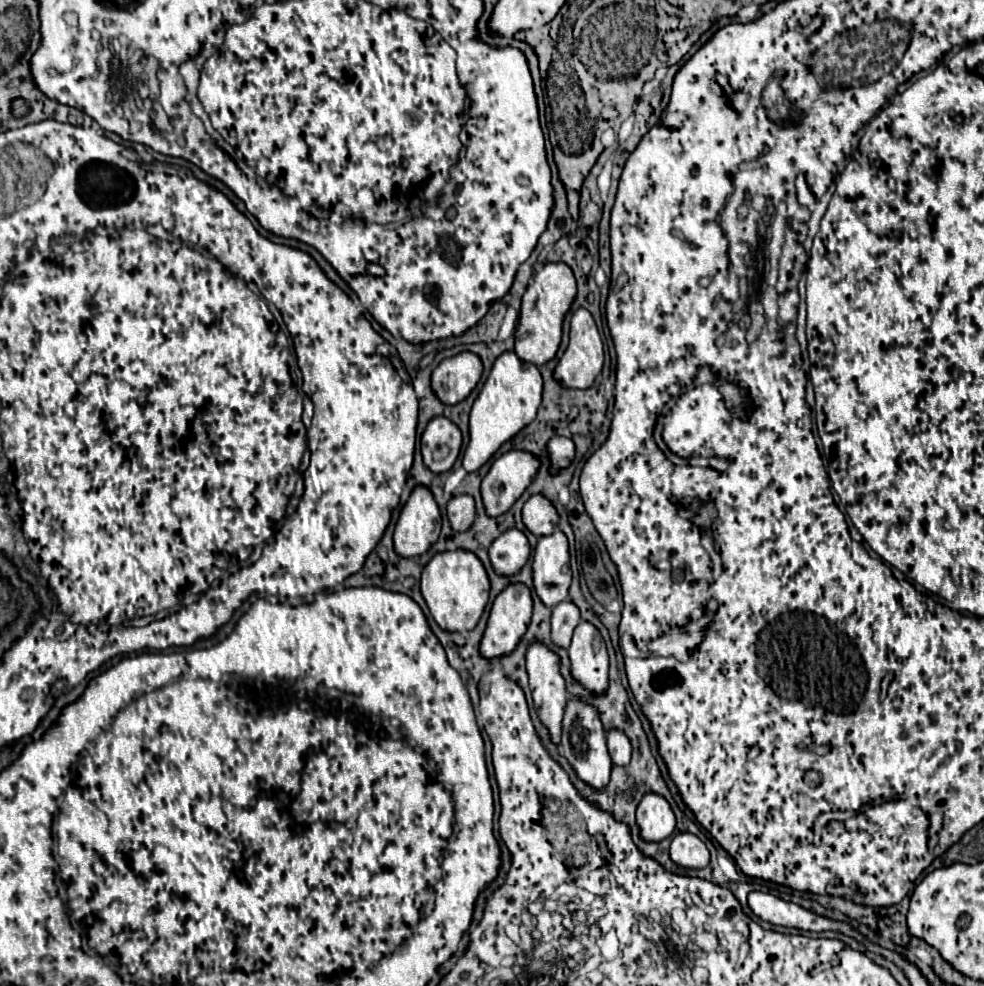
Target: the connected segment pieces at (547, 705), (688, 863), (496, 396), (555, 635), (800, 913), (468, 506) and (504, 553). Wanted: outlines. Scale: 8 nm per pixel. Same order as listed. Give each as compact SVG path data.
M538 640L530 642L528 652L526 652L526 670L530 676L530 690L532 690L538 716L548 726L552 740L560 742L560 722L562 722L562 712L566 706L566 682L560 674L560 656Z
M682 832L670 844L670 858L684 868L704 868L710 862L710 852L696 834Z
M504 352L496 358L470 412L470 442L462 460L466 472L478 472L480 466L484 466L504 442L534 420L542 404L542 386L544 382L540 370L532 362L520 360L516 352Z
M564 600L552 608L552 642L568 648L572 632L580 622L580 610L572 600Z
M750 892L748 904L756 916L762 920L776 924L776 926L786 926L786 928L798 928L798 930L812 930L812 932L822 932L822 930L842 930L846 934L852 934L856 940L862 940L862 934L854 928L850 928L844 922L836 922L832 918L820 916L812 910L802 908L800 904L786 902L778 896L766 894L766 892Z
M454 496L448 502L448 520L452 530L464 532L476 518L476 504L472 496Z
M510 528L502 532L490 546L490 562L498 574L516 574L530 556L530 544L522 530Z

